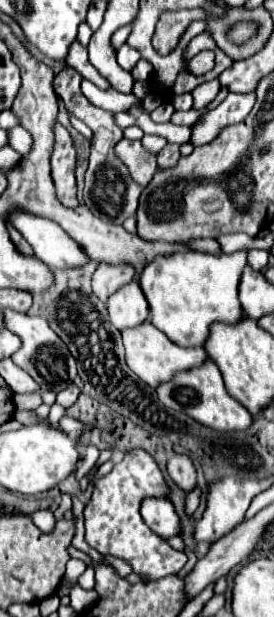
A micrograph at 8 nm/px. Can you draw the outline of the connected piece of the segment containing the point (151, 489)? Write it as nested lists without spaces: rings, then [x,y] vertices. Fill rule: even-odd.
[[[131,449],[105,477],[95,479],[93,495],[85,507],[85,541],[101,555],[123,559],[141,581],[151,583],[175,575],[187,563],[183,551],[175,551],[165,539],[157,537],[143,521],[139,509],[145,497],[169,497],[169,485],[155,459],[143,449]]]

